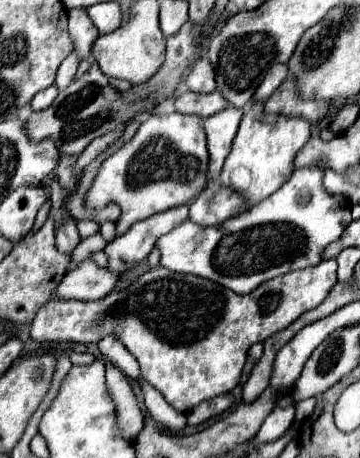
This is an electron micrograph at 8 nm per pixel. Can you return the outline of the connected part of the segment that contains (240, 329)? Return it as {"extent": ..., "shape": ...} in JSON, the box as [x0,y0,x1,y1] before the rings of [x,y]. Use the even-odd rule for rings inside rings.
{"extent":[32,260,336,414],"shape":[[[322,260],[318,266],[312,266],[312,268],[306,268],[306,270],[296,270],[294,274],[284,274],[282,278],[272,278],[270,282],[264,282],[262,286],[258,286],[256,290],[252,290],[250,294],[234,294],[232,290],[226,290],[224,286],[218,286],[216,282],[208,282],[206,278],[198,278],[198,276],[192,276],[192,274],[176,274],[176,272],[170,272],[162,266],[156,266],[152,270],[148,270],[146,274],[142,274],[136,282],[132,282],[128,288],[124,290],[112,290],[105,298],[95,301],[86,300],[62,300],[62,298],[50,298],[34,316],[34,322],[32,322],[32,338],[38,340],[38,342],[66,342],[66,340],[72,340],[72,342],[100,342],[102,336],[106,334],[118,334],[118,338],[124,342],[124,346],[130,350],[130,354],[138,360],[140,364],[140,370],[142,370],[142,376],[164,396],[164,400],[178,412],[186,414],[190,412],[196,404],[200,404],[202,400],[208,400],[208,398],[214,398],[214,396],[220,396],[220,394],[226,394],[230,390],[236,388],[238,380],[240,380],[240,372],[244,368],[244,362],[246,362],[246,352],[250,348],[250,344],[254,342],[264,342],[266,338],[270,338],[272,334],[284,330],[286,326],[290,326],[302,312],[306,310],[312,310],[316,308],[326,296],[328,292],[332,290],[332,286],[336,284],[336,260]]]}

